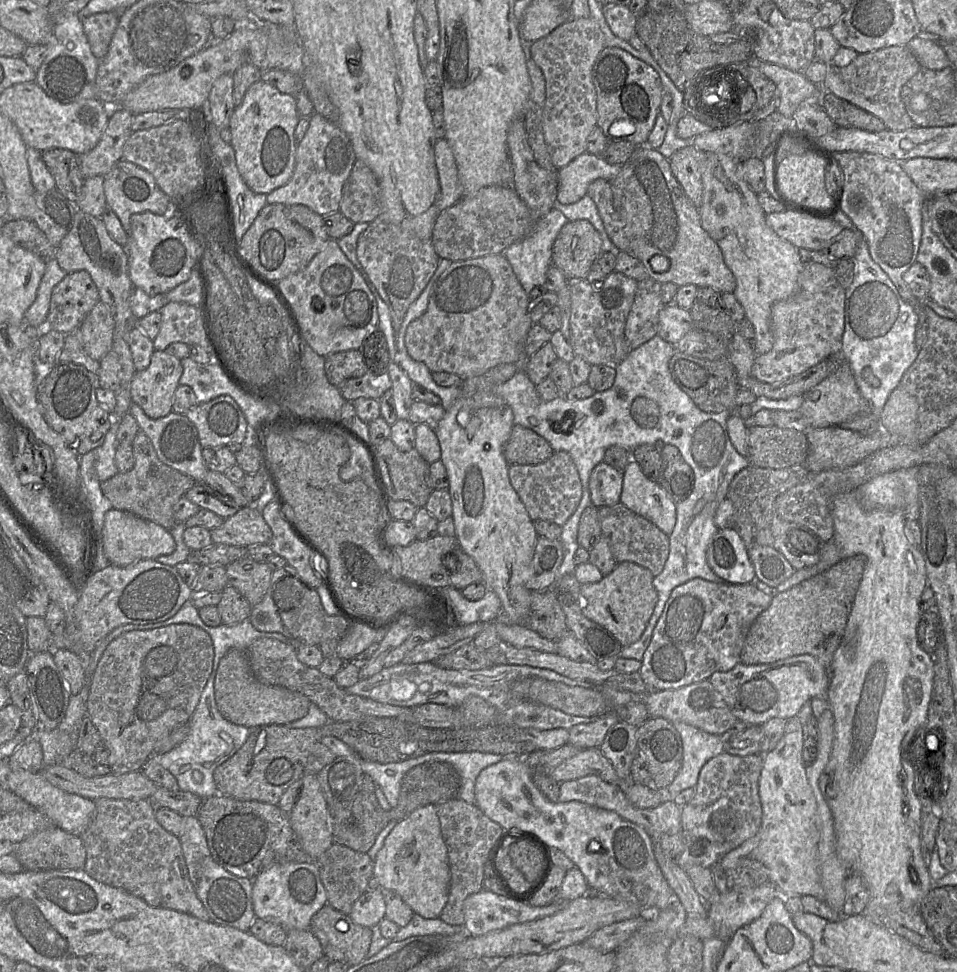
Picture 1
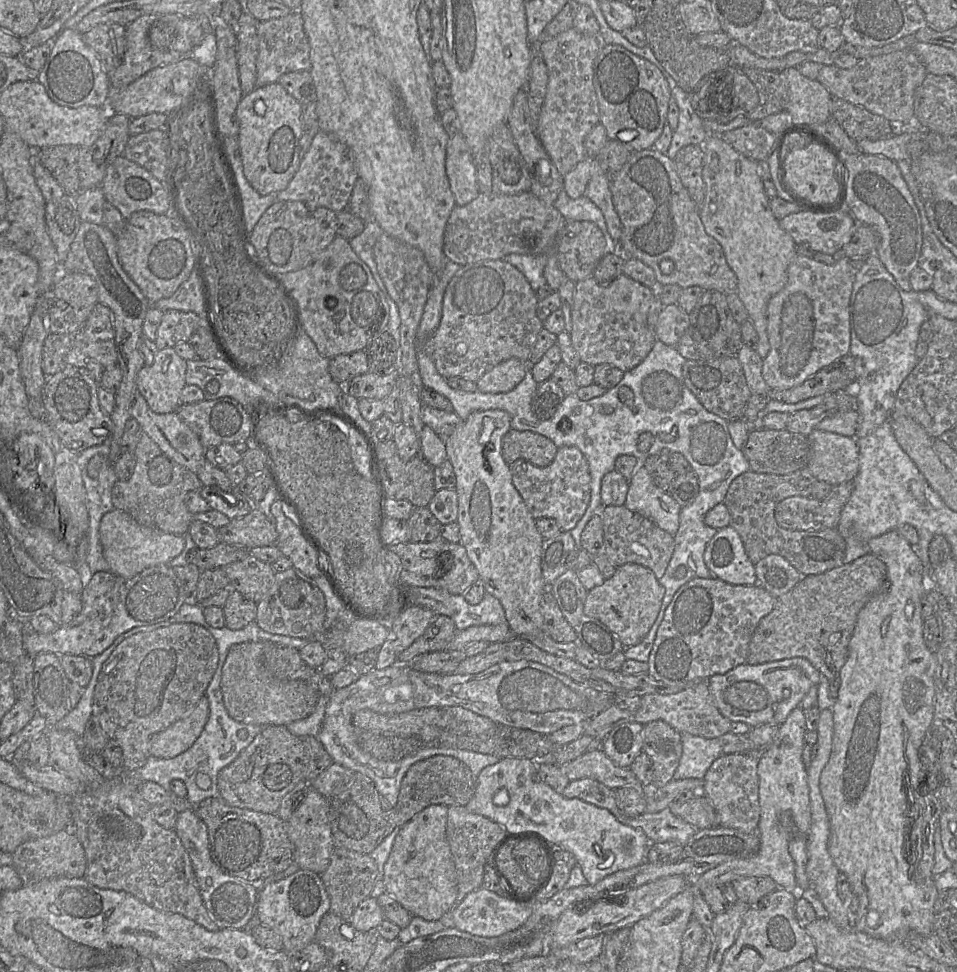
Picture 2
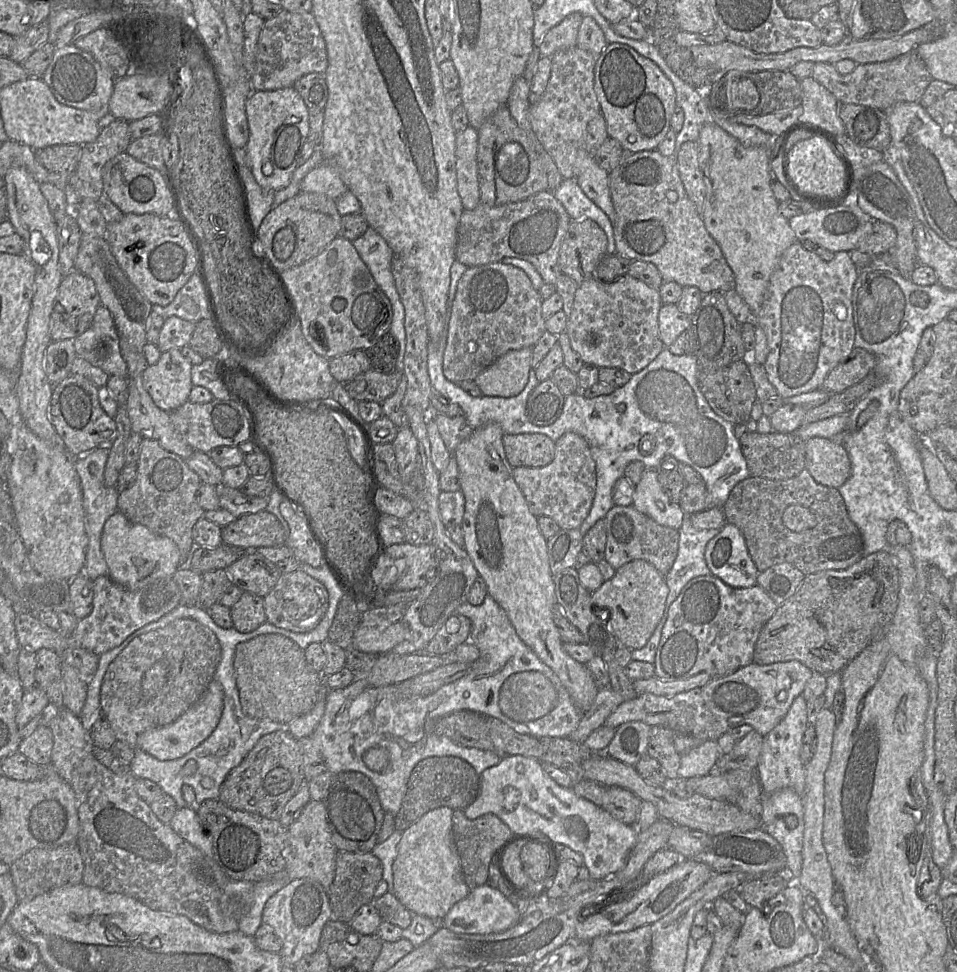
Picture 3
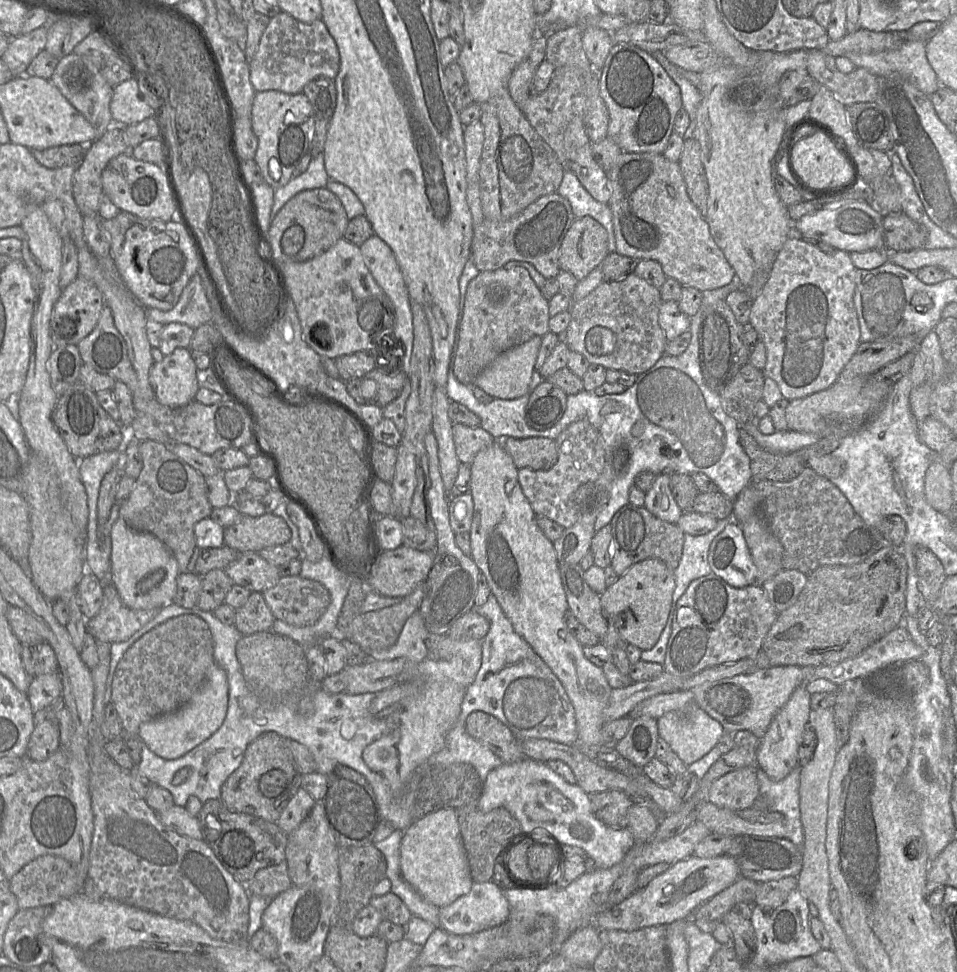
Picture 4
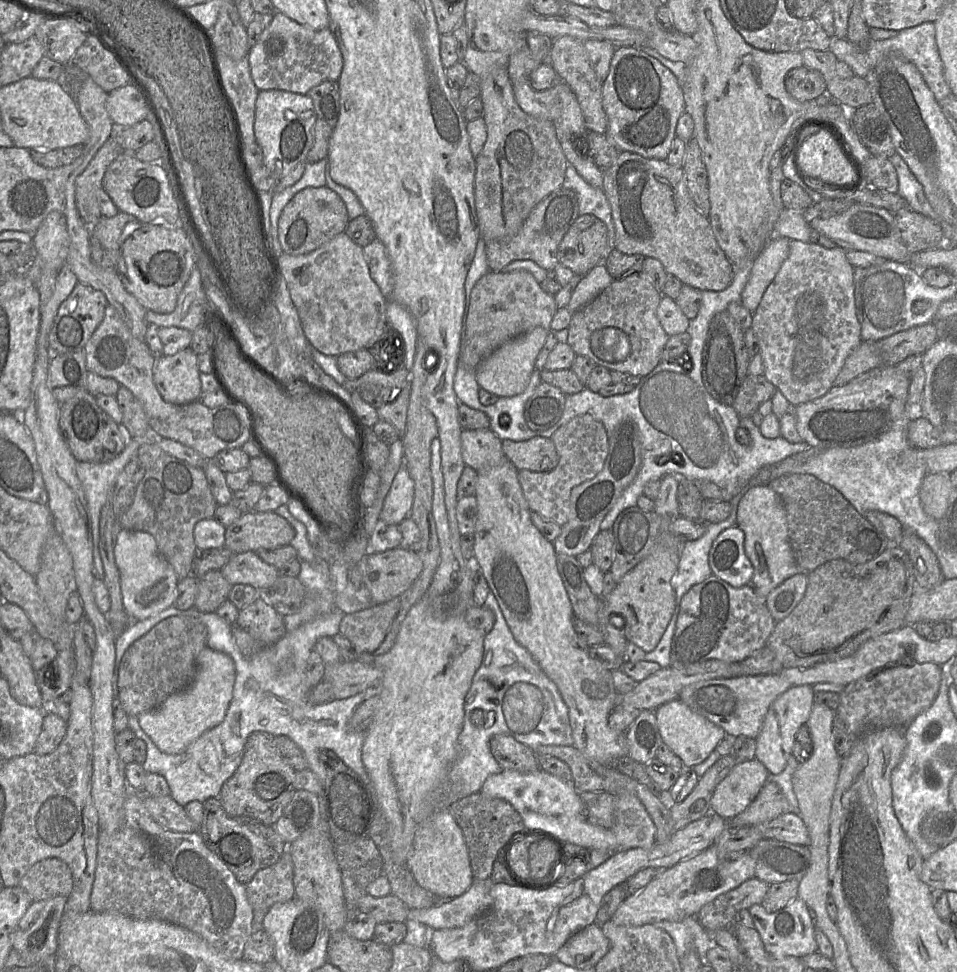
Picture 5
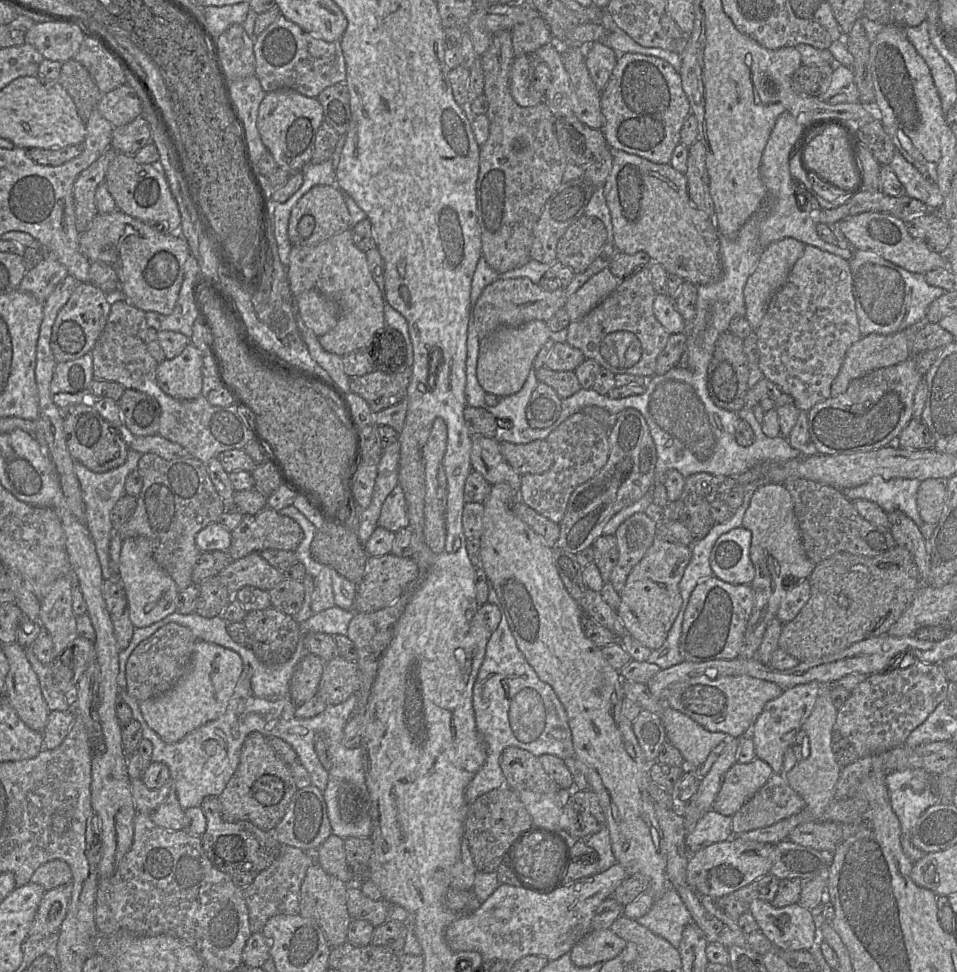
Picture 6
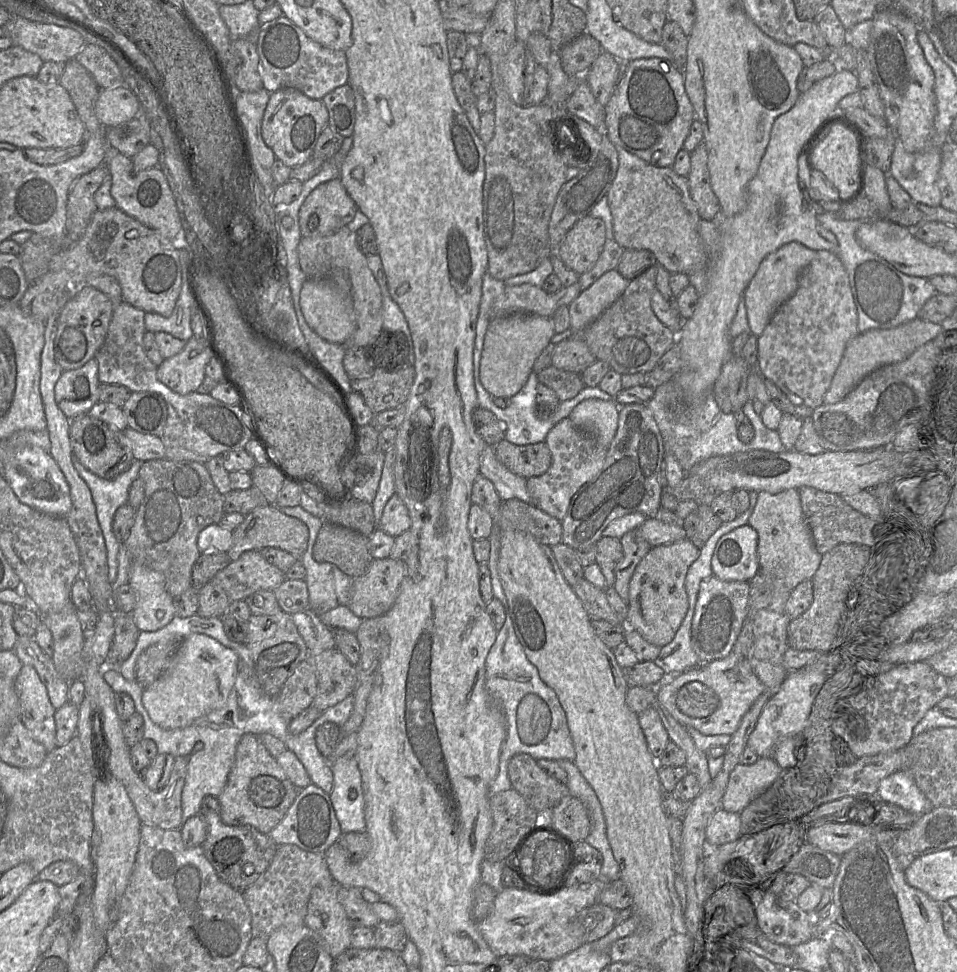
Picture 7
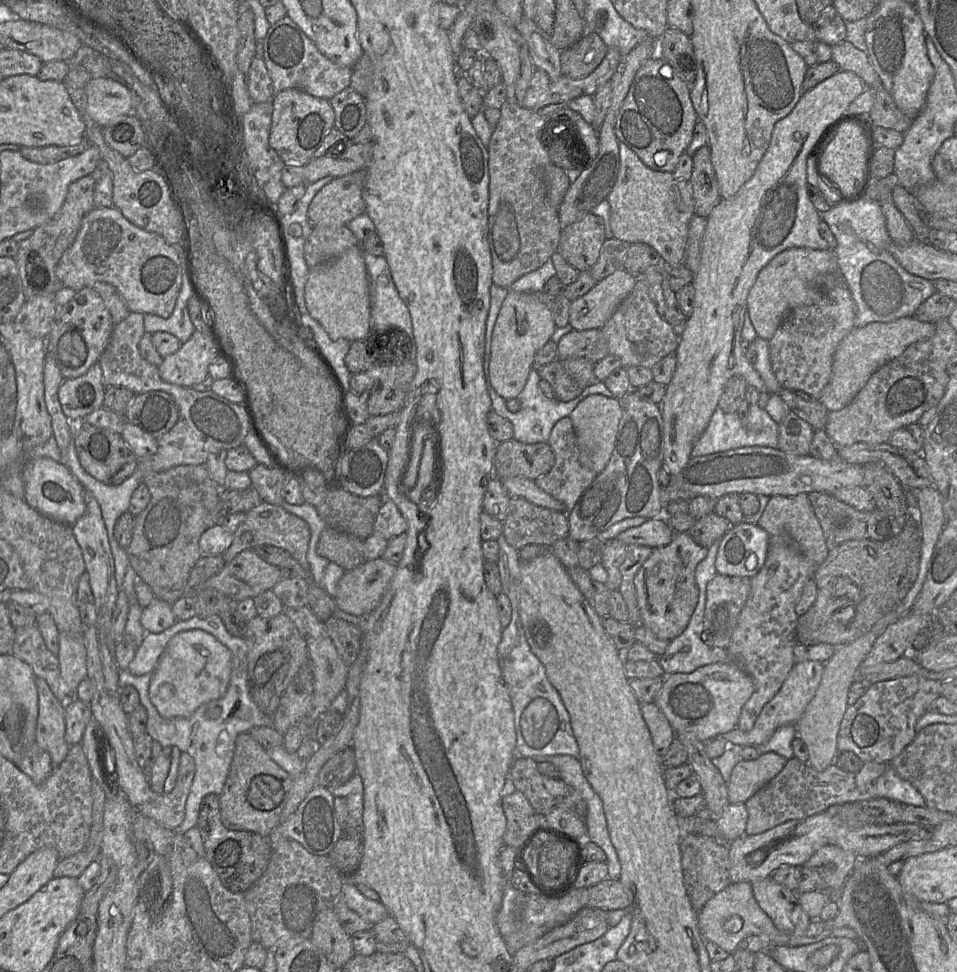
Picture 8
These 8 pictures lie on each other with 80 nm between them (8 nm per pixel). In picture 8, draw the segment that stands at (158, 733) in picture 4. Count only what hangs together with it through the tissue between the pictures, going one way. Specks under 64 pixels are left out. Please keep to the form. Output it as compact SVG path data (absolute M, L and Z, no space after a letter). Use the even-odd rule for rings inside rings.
M194 629L194 630L183 631L176 634L174 637L170 639L165 650L161 654L158 664L152 673L149 685L149 699L151 700L152 704L156 707L157 711L163 718L173 719L173 718L189 717L201 705L206 704L209 701L221 698L225 694L229 685L230 674L231 674L231 652L226 646L220 643L213 635L203 630Z

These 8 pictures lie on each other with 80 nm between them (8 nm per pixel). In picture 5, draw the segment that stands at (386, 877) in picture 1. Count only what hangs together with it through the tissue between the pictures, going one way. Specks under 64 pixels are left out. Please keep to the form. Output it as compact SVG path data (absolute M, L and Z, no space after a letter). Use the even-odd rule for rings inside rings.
M450 810L437 811L417 829L407 860L418 885L441 898L464 894L474 882L470 857L463 832Z

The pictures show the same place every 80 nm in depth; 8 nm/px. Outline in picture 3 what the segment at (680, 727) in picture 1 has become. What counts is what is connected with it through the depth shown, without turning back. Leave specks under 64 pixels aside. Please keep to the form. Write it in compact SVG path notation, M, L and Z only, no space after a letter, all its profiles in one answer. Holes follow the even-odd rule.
M707 740L681 755L678 778L702 777L712 773L722 752L717 740Z

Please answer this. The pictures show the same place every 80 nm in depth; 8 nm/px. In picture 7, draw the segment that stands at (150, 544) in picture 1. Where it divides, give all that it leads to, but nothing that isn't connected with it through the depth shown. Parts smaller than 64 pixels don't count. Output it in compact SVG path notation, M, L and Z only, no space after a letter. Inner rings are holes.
M132 561L128 584L136 597L133 618L139 631L157 631L176 616L174 598L167 592L160 572Z

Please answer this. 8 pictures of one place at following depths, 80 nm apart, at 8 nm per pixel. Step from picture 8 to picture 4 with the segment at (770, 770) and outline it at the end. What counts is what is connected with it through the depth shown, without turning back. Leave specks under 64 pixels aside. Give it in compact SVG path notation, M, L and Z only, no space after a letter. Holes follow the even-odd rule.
M756 765L743 767L716 779L709 790L709 801L731 810L752 807L760 796Z

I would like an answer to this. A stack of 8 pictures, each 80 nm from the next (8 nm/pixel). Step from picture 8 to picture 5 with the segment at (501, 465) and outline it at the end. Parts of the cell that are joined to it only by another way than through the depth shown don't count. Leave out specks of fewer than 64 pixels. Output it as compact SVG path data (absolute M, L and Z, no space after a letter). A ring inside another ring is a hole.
M534 437L521 442L502 440L501 446L518 471L549 472L558 464L558 455L550 438Z

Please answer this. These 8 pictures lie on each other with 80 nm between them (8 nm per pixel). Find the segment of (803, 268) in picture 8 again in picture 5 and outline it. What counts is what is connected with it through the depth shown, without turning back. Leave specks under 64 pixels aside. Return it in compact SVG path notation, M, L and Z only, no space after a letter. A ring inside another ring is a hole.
M773 236L755 258L749 278L741 293L741 303L753 313L789 254L790 239Z

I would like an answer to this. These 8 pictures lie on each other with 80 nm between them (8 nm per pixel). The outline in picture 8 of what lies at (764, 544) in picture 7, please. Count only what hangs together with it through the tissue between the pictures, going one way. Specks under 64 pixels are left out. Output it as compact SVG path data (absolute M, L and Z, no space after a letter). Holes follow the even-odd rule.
M807 493L793 496L771 496L757 525L767 531L771 542L775 538L788 536L797 549L816 566L823 563L830 551Z

